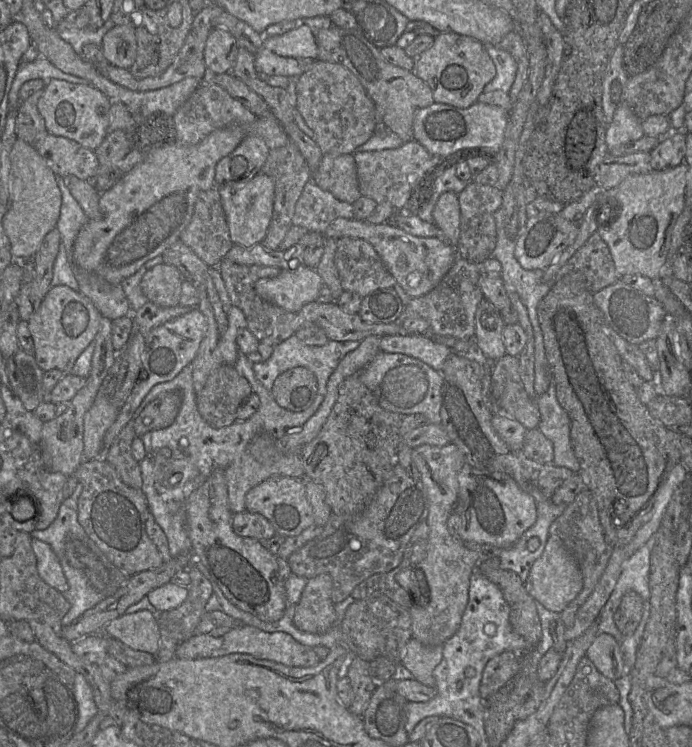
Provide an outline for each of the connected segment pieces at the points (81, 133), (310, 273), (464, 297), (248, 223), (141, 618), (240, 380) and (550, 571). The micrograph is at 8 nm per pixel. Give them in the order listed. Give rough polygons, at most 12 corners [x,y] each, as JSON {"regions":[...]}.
{"regions":[[[51,79],[37,108],[48,133],[94,151],[111,103],[91,85]],[[301,264],[278,277],[259,279],[263,300],[297,312],[316,301],[316,269]],[[458,257],[403,305],[431,334],[473,340],[481,265]],[[262,172],[219,188],[233,244],[261,244],[273,179]],[[147,610],[119,616],[102,633],[153,656],[157,616]],[[221,364],[196,394],[212,427],[236,421],[253,392],[233,365]],[[549,536],[526,591],[561,613],[583,587],[572,554]]]}

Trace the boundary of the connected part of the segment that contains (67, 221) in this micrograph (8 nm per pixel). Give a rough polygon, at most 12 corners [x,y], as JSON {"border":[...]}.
{"border":[[64,178],[56,227],[71,259],[75,238],[89,219]]}

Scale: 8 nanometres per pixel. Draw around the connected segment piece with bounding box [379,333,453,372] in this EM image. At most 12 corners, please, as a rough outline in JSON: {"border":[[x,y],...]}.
{"border":[[430,334],[385,335],[381,352],[417,358],[441,372],[453,351]]}

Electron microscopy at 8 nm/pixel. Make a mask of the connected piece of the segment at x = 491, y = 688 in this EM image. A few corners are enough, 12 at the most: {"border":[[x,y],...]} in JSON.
{"border":[[512,651],[491,658],[482,672],[483,701],[511,681],[519,668]]}

